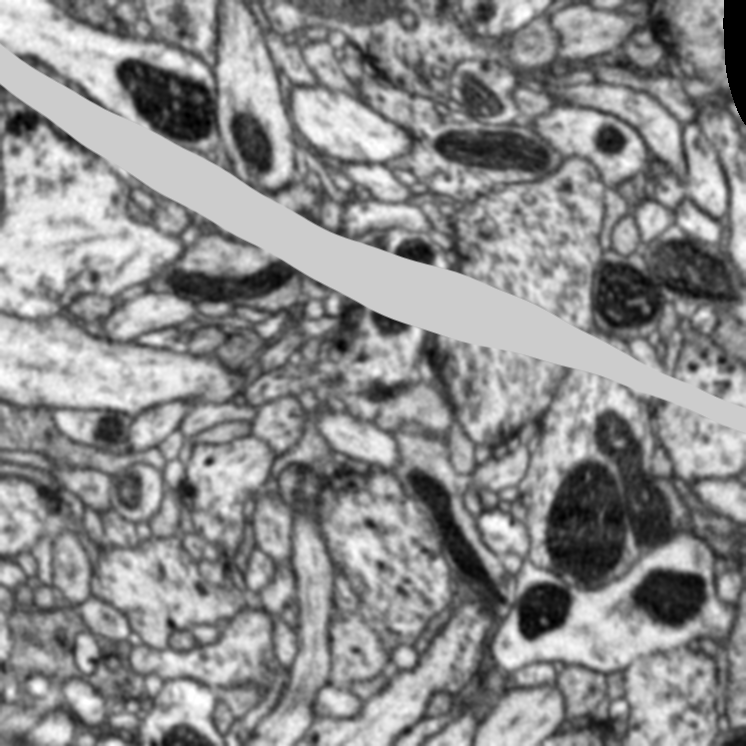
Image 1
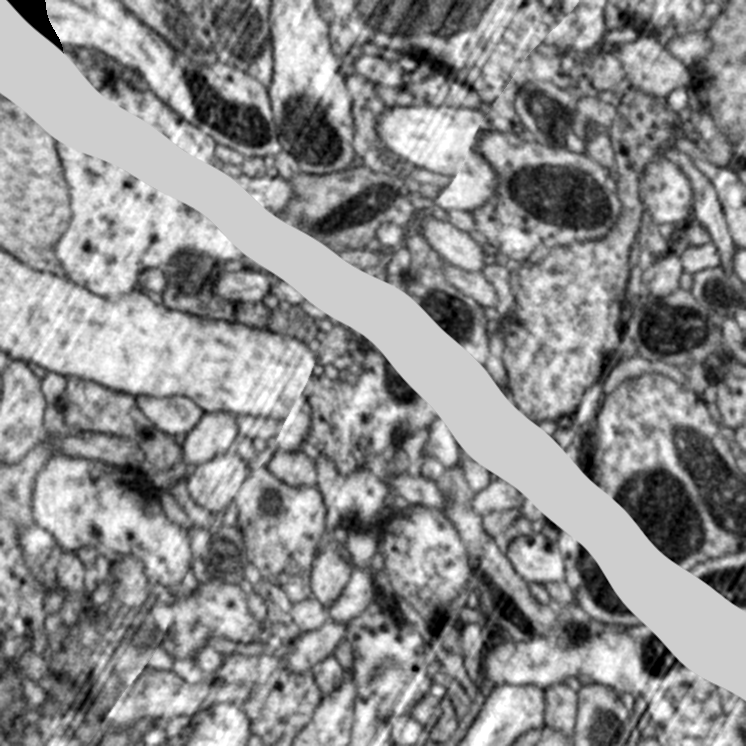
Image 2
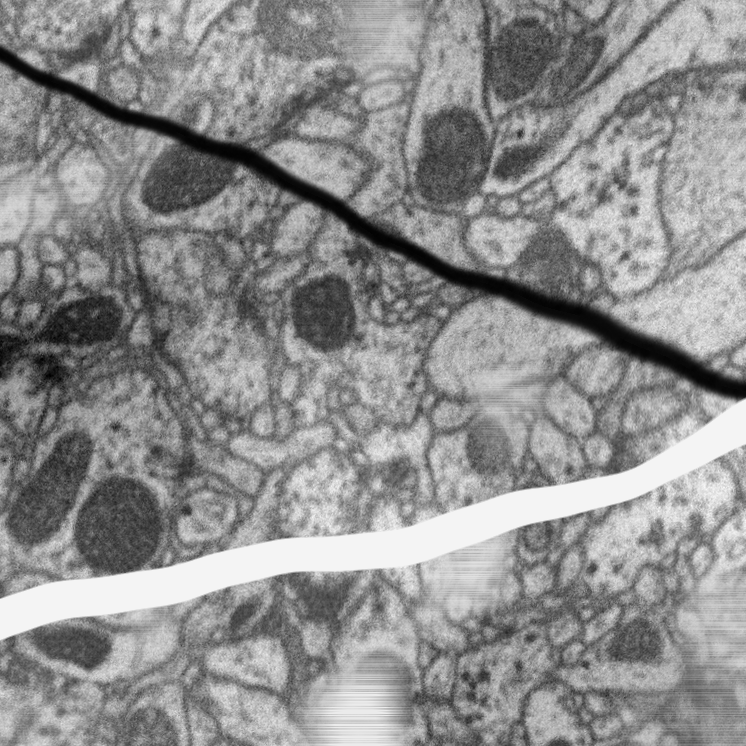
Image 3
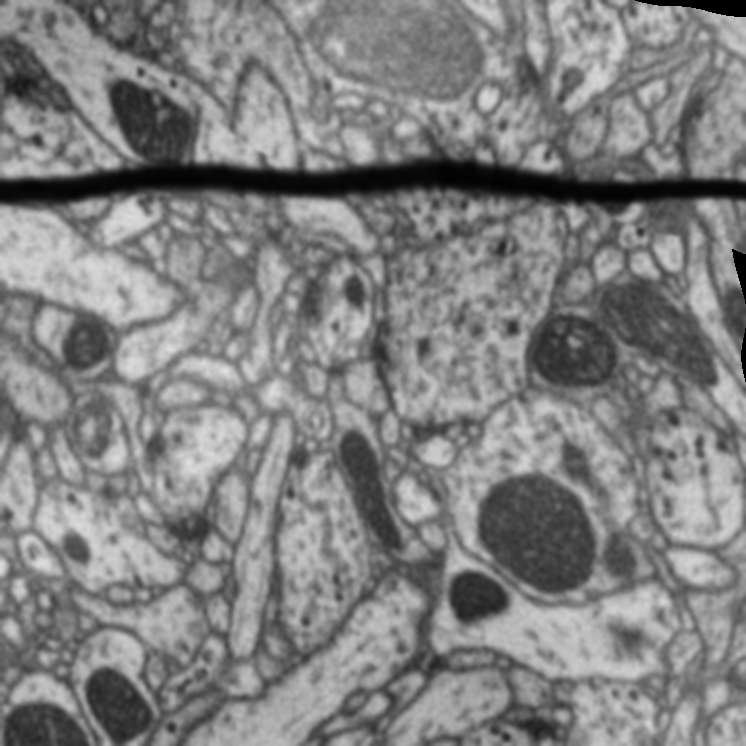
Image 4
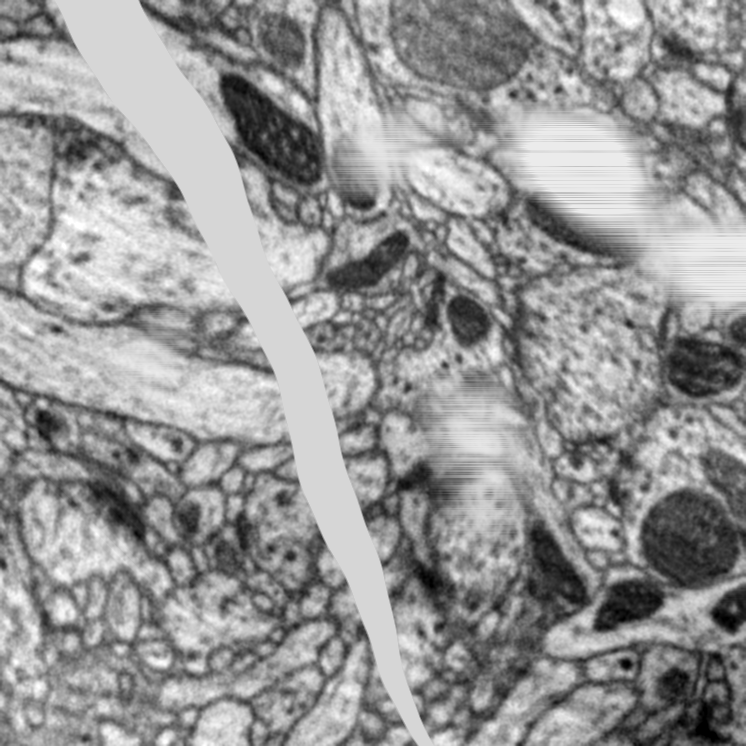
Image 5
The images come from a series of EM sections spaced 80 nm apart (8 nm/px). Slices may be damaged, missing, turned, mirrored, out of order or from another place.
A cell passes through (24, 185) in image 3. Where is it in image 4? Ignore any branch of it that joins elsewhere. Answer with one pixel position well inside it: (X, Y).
(666, 244)

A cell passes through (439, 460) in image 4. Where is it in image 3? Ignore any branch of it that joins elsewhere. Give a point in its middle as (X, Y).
(271, 455)

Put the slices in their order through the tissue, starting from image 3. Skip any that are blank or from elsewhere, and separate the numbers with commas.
3, 2, 5, 1, 4

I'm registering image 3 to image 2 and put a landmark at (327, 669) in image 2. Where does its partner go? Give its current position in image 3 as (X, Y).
(441, 663)

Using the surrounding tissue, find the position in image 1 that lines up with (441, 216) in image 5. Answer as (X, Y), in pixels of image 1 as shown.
(358, 170)

